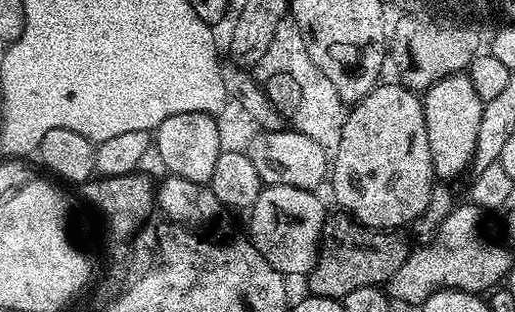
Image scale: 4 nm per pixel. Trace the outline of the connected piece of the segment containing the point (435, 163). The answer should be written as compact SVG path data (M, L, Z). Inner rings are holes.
M467 73L451 74L438 80L430 89L423 91L426 140L430 144L432 173L437 179L456 178L472 162L474 144L478 140L478 124L482 120L485 99L474 92Z

